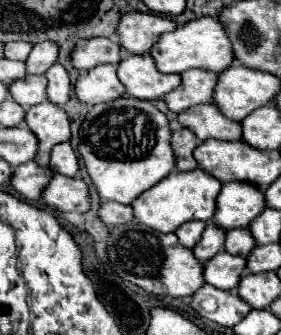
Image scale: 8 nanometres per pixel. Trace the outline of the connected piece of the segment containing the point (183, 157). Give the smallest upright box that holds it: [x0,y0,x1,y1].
[172,128,198,170]

